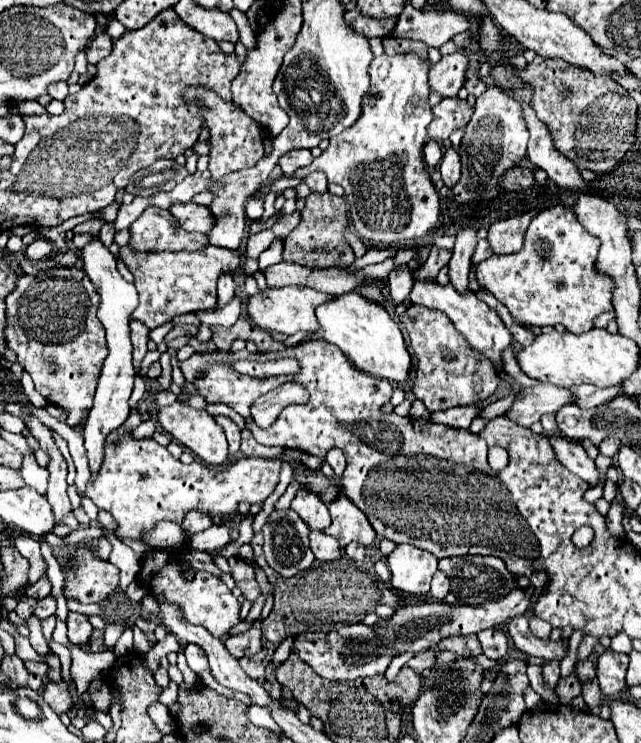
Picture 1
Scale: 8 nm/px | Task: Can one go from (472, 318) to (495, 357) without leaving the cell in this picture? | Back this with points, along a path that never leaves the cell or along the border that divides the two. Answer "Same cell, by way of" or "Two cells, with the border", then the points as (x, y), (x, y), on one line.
Same cell, by way of (479, 323), (497, 331)

